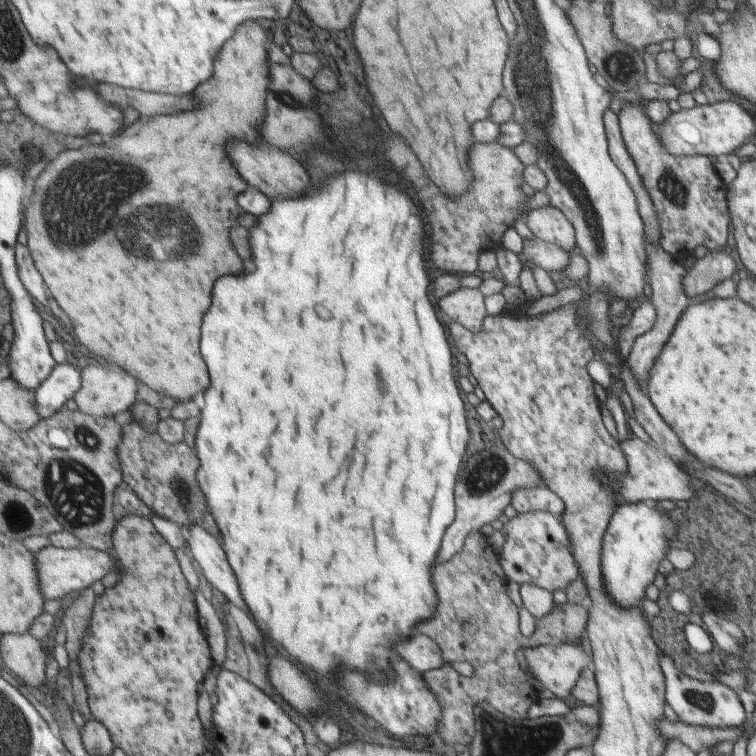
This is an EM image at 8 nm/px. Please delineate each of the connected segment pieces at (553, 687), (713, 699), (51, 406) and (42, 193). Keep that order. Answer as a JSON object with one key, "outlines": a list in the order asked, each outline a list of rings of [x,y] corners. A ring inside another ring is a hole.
{"outlines":[[[[579,642],[528,647],[523,656],[530,676],[559,700],[571,702],[570,691],[579,672],[593,670],[590,652]]],[[[660,650],[660,664],[666,676],[665,698],[679,722],[687,726],[703,726],[705,728],[739,727],[744,719],[742,706],[737,694],[731,688],[717,681],[701,682],[685,676],[679,672],[662,654]]],[[[67,362],[58,364],[49,379],[36,390],[39,416],[50,419],[74,398],[82,385],[82,371]]],[[[247,19],[230,36],[230,39],[223,46],[223,52],[217,56],[215,76],[211,78],[211,82],[203,84],[203,88],[197,88],[193,92],[197,96],[197,100],[201,102],[199,108],[173,115],[141,118],[140,121],[136,121],[133,126],[130,126],[125,134],[119,135],[117,137],[119,140],[105,139],[101,145],[83,146],[80,149],[62,152],[55,162],[47,166],[45,172],[35,182],[37,186],[43,182],[43,188],[35,188],[35,196],[31,198],[33,202],[31,200],[29,202],[31,206],[29,204],[25,205],[27,245],[31,249],[35,264],[41,271],[51,295],[60,308],[63,308],[63,311],[69,314],[69,318],[73,322],[73,328],[75,328],[75,337],[81,340],[84,350],[87,350],[90,355],[101,356],[111,364],[119,364],[121,368],[125,368],[140,383],[179,402],[192,400],[191,398],[195,398],[197,394],[205,392],[211,384],[207,364],[201,356],[201,324],[203,324],[205,314],[211,308],[211,286],[219,276],[243,274],[243,264],[241,264],[239,256],[235,254],[235,250],[231,246],[231,240],[229,240],[229,228],[233,228],[237,224],[235,220],[243,214],[243,210],[235,202],[235,196],[245,191],[248,186],[235,172],[229,158],[225,156],[225,144],[227,144],[227,140],[233,140],[233,138],[243,140],[247,144],[253,144],[257,140],[257,128],[261,126],[261,120],[265,116],[263,100],[267,98],[269,84],[271,84],[269,45],[269,29],[264,27],[263,24],[259,24],[259,21],[255,19]]]]}

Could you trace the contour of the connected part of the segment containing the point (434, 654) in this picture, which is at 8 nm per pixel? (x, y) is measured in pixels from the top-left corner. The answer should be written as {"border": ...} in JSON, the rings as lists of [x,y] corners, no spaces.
{"border":[[[413,634],[407,644],[397,644],[395,650],[403,660],[407,660],[407,664],[415,664],[417,672],[424,673],[441,666],[441,652],[436,642],[427,635]]]}

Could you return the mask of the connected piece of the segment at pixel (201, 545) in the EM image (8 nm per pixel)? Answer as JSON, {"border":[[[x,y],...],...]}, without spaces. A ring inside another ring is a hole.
{"border":[[[201,522],[193,523],[187,536],[189,553],[197,561],[210,586],[221,590],[227,600],[231,600],[237,608],[245,610],[245,604],[237,590],[235,576],[225,560],[221,544],[205,530],[205,525]]]}

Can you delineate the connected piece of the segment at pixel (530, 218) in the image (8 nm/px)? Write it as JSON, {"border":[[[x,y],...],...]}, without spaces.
{"border":[[[549,204],[529,210],[523,222],[535,239],[557,244],[565,252],[571,252],[575,246],[574,231],[569,220]]]}

